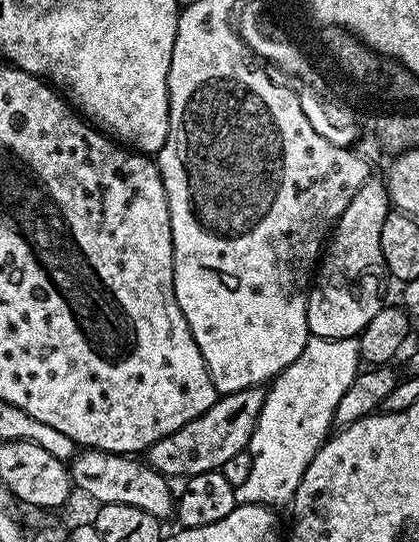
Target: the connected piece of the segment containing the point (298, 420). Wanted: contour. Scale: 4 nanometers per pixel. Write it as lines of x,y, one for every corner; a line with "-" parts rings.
310,336
299,358
275,377
266,390
259,423
256,424
255,431
252,432
249,440
248,451
253,465
247,480
234,488
238,504
266,505
272,509
279,509
279,506
283,504
286,506
292,502
294,491
298,489
311,459
324,445
330,434
334,411
360,372
361,362
361,343
357,337
325,339

